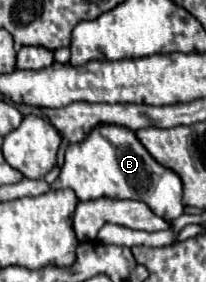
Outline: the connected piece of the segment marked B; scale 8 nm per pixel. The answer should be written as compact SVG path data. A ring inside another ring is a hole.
M101 124L91 136L87 136L87 140L83 140L83 144L71 144L71 148L67 148L65 166L51 184L51 190L59 188L71 188L79 200L107 196L117 200L141 200L165 220L175 220L183 214L179 176L161 166L139 142L135 132L117 124Z

